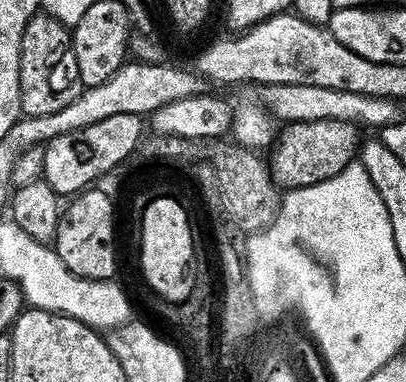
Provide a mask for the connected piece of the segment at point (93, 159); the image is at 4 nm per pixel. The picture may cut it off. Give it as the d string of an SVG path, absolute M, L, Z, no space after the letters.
M136 115L112 116L112 118L96 123L86 129L54 139L47 144L44 150L46 154L44 156L43 179L59 197L65 198L65 196L70 195L70 197L73 197L83 193L88 187L97 183L94 181L114 171L120 165L123 167L137 153L135 150L142 138L142 123L144 123L143 119Z

